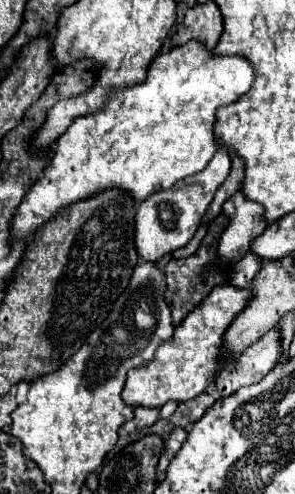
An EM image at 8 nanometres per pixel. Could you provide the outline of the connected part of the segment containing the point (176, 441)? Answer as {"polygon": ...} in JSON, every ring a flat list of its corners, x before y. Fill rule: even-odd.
{"polygon":[[175,428,175,430,169,434,169,438,165,440,163,454,161,454,161,458,159,458,159,466,157,466,157,478,165,478,165,470,167,470,169,462,171,462,171,458,173,458,173,456,179,452,179,448,183,446,185,438,187,438,187,432,185,432,183,428]]}

